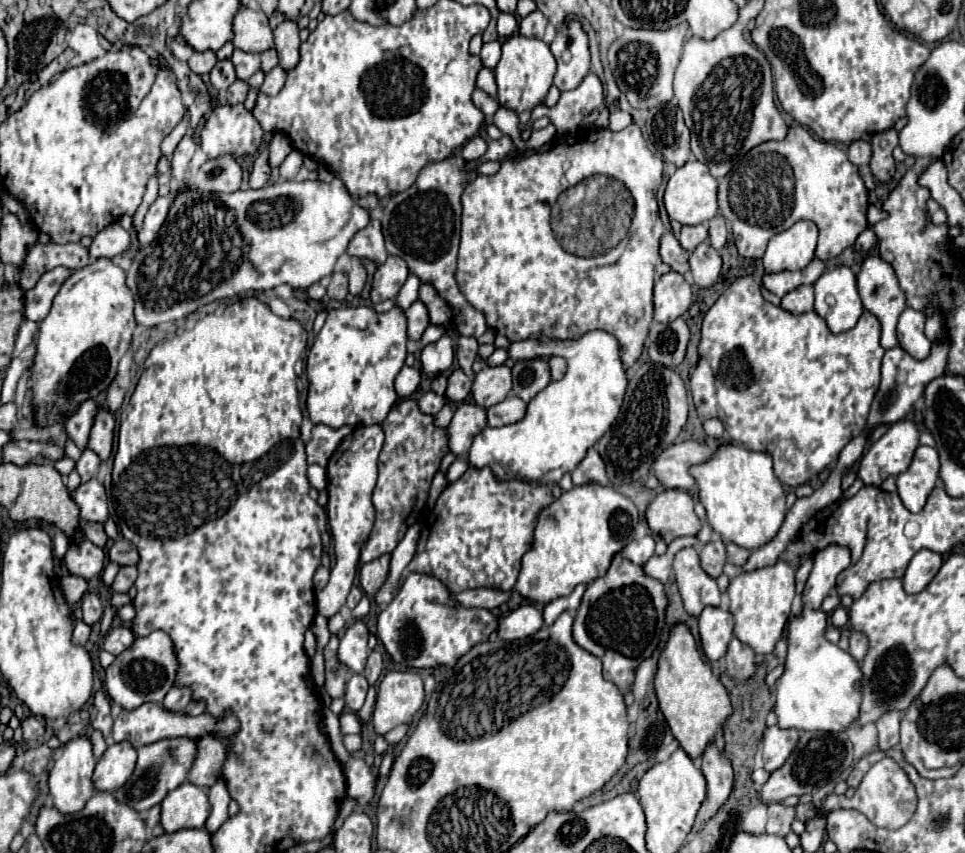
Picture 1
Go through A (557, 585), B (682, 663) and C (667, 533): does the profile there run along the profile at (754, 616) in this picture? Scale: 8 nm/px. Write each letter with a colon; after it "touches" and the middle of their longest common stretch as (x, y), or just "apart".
A: apart
B: apart
C: apart

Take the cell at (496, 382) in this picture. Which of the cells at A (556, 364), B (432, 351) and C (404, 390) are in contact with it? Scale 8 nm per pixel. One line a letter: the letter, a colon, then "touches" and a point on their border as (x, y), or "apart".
A: apart
B: apart
C: apart

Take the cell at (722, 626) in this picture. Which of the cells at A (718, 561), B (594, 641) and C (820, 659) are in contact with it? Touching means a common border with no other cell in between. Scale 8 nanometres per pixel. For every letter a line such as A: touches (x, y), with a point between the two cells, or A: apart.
A: apart
B: apart
C: apart

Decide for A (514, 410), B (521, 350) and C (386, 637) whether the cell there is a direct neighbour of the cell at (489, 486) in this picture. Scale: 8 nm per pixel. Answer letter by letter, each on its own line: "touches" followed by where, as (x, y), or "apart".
A: apart
B: touches (509, 478)
C: touches (432, 577)

